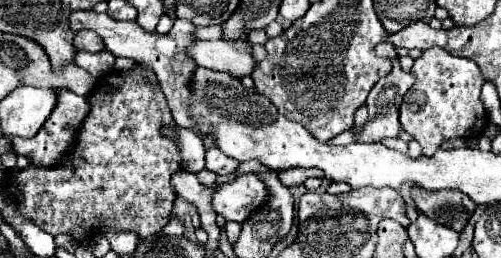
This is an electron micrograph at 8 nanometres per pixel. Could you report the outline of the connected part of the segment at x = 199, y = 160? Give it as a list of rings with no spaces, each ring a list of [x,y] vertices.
[[[164,127],[164,135],[178,141],[182,153],[182,167],[188,173],[198,173],[200,169],[204,169],[204,145],[198,135],[194,135],[188,129],[180,129],[176,135],[172,127]]]

